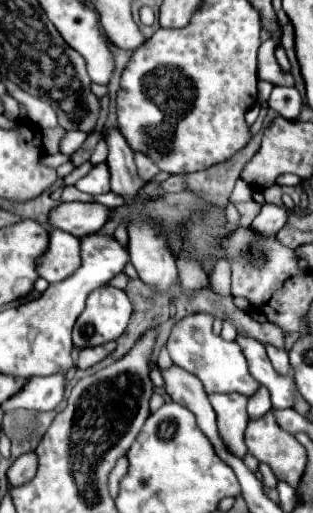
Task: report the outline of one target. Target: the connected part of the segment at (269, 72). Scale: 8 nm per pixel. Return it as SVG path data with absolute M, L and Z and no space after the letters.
M267 40L267 42L263 42L261 44L261 48L259 48L259 80L265 80L265 82L271 82L273 86L277 86L279 82L283 82L285 86L295 86L295 80L293 80L293 76L291 74L285 74L281 68L279 68L279 64L277 64L277 60L275 60L275 42L273 40Z

